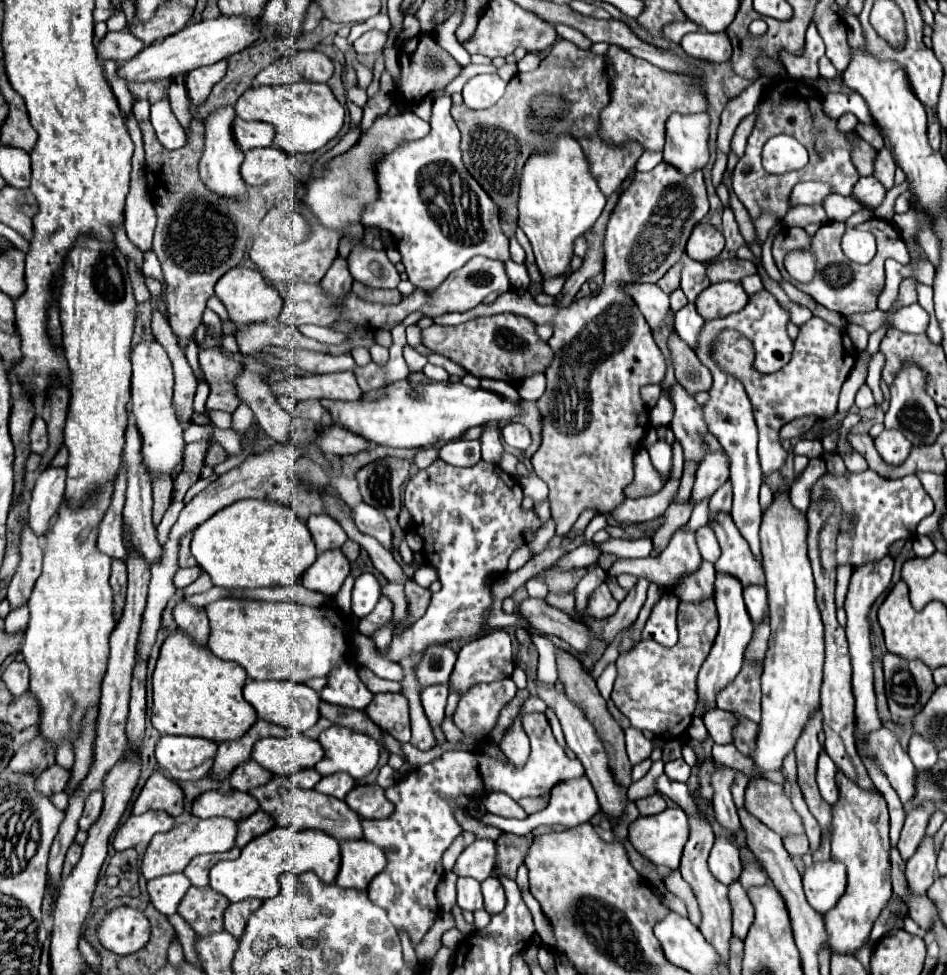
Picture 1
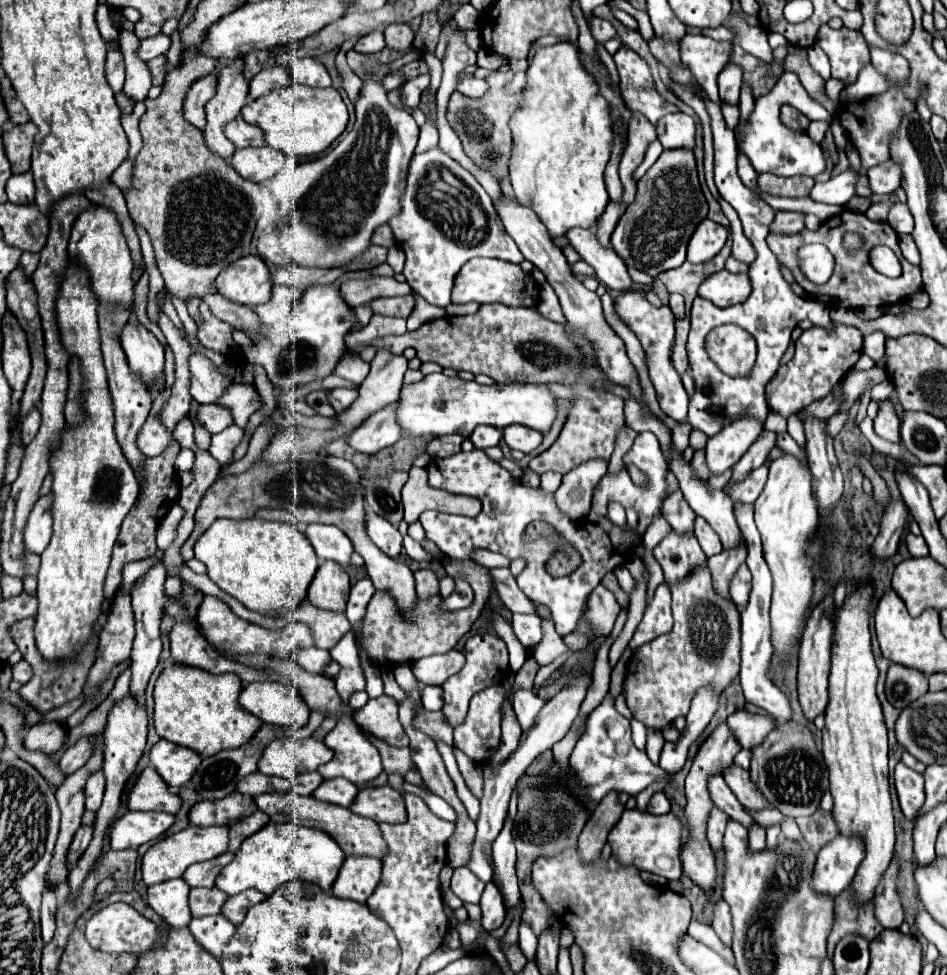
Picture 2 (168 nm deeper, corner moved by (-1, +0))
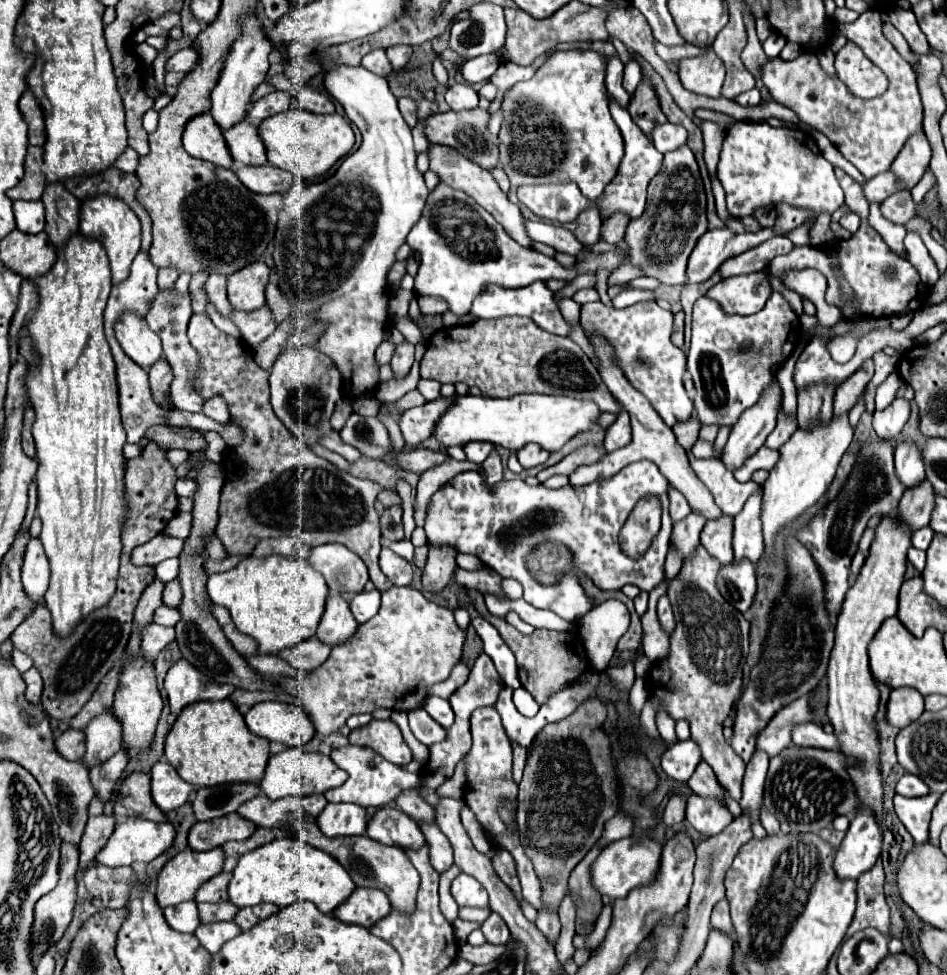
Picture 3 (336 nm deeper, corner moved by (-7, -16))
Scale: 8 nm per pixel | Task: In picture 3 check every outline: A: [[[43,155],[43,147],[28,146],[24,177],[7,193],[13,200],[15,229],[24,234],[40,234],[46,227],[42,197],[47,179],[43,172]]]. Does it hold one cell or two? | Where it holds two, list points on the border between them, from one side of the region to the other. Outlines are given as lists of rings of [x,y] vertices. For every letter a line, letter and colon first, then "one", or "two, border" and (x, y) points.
A: two, border (41, 200), (17, 199), (13, 201)

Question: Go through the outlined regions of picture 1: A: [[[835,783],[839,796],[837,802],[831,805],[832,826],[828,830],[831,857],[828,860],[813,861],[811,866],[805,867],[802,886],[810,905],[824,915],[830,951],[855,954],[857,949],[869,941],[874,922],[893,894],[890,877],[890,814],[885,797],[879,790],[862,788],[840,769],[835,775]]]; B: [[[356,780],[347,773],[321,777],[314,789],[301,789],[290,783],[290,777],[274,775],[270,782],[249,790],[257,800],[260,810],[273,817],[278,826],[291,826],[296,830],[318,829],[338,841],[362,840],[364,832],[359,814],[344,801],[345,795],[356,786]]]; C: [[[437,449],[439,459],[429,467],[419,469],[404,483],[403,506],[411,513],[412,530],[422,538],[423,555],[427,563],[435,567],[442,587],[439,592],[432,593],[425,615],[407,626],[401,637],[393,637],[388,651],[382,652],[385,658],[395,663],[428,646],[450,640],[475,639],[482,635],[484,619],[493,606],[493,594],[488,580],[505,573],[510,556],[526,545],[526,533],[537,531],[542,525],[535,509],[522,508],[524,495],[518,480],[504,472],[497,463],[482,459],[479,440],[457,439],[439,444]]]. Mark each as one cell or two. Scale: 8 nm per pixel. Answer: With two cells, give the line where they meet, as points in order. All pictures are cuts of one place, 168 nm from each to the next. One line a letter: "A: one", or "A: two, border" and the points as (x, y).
A: two, border (830, 857), (839, 860), (845, 866), (846, 884), (843, 893), (823, 914)
B: two, border (313, 789), (328, 795), (343, 800)
C: two, border (439, 459), (458, 466), (473, 465), (482, 459)

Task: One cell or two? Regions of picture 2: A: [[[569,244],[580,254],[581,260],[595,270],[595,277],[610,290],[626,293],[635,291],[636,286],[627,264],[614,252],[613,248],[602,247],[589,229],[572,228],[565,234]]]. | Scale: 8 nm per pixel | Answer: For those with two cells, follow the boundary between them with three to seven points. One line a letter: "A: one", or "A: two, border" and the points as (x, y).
A: one

